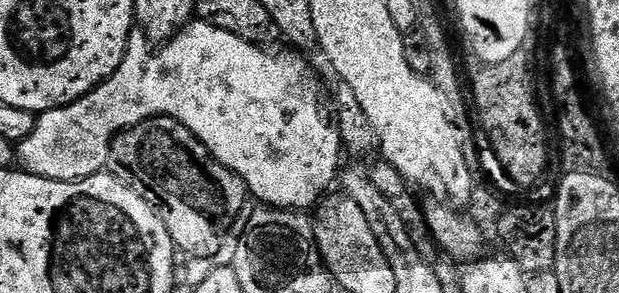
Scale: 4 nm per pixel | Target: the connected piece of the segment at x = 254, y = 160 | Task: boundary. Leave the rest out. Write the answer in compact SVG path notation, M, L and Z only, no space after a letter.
M200 20L190 21L188 26L185 26L182 30L178 30L175 37L169 39L168 42L157 49L154 49L149 39L145 37L144 30L140 28L134 29L133 33L129 36L129 43L125 49L123 60L110 78L106 78L95 89L82 93L80 95L82 98L78 102L73 102L70 106L57 106L54 110L47 111L46 114L38 113L36 115L37 123L31 132L31 136L27 136L23 141L16 143L16 161L18 163L22 162L20 165L23 167L24 173L34 174L47 180L78 182L84 178L100 174L108 167L109 144L122 130L126 130L127 127L134 126L140 122L146 122L148 118L163 118L168 116L174 118L177 122L182 122L213 153L215 161L221 162L228 170L234 170L245 181L246 191L258 203L278 210L308 211L310 208L316 207L317 203L321 201L326 191L332 187L329 185L332 182L334 185L338 181L339 171L342 169L341 154L343 155L341 133L337 131L337 127L331 121L330 115L328 118L325 115L324 108L321 107L321 90L317 87L317 78L313 75L312 68L301 59L304 57L297 52L289 52L293 54L268 54L265 50L268 49L262 48L258 43L248 42L231 32L227 32L223 28L215 28L211 24Z

